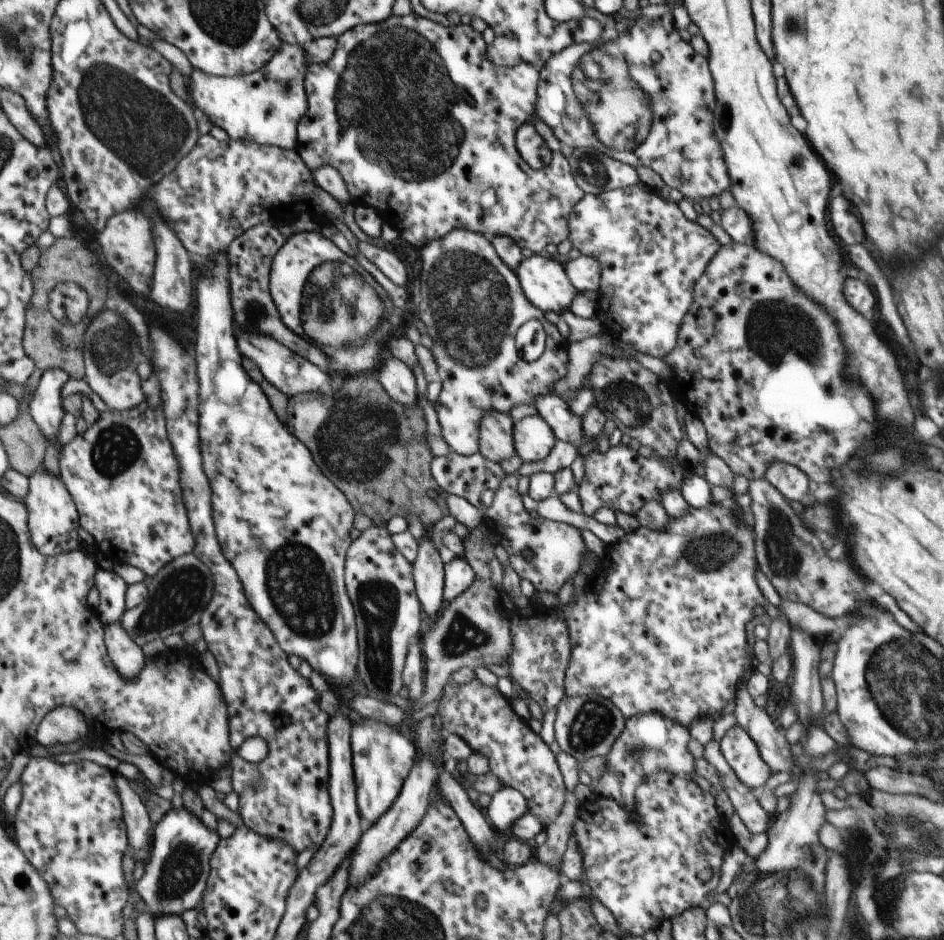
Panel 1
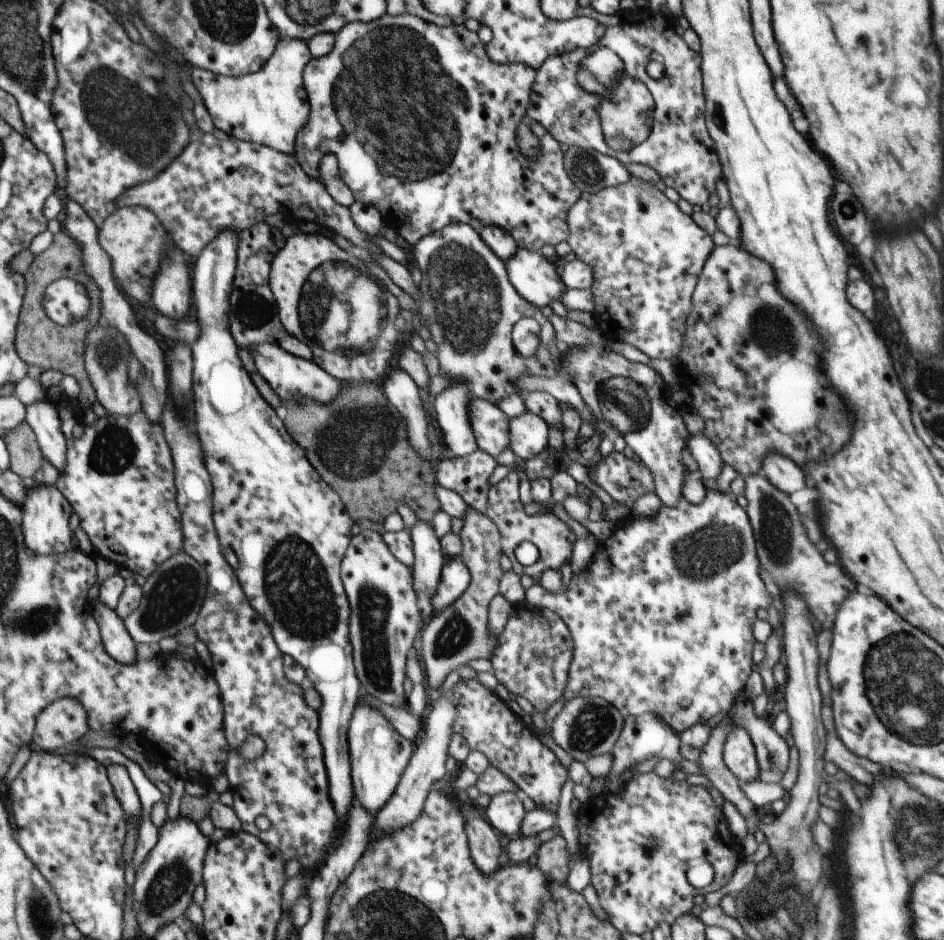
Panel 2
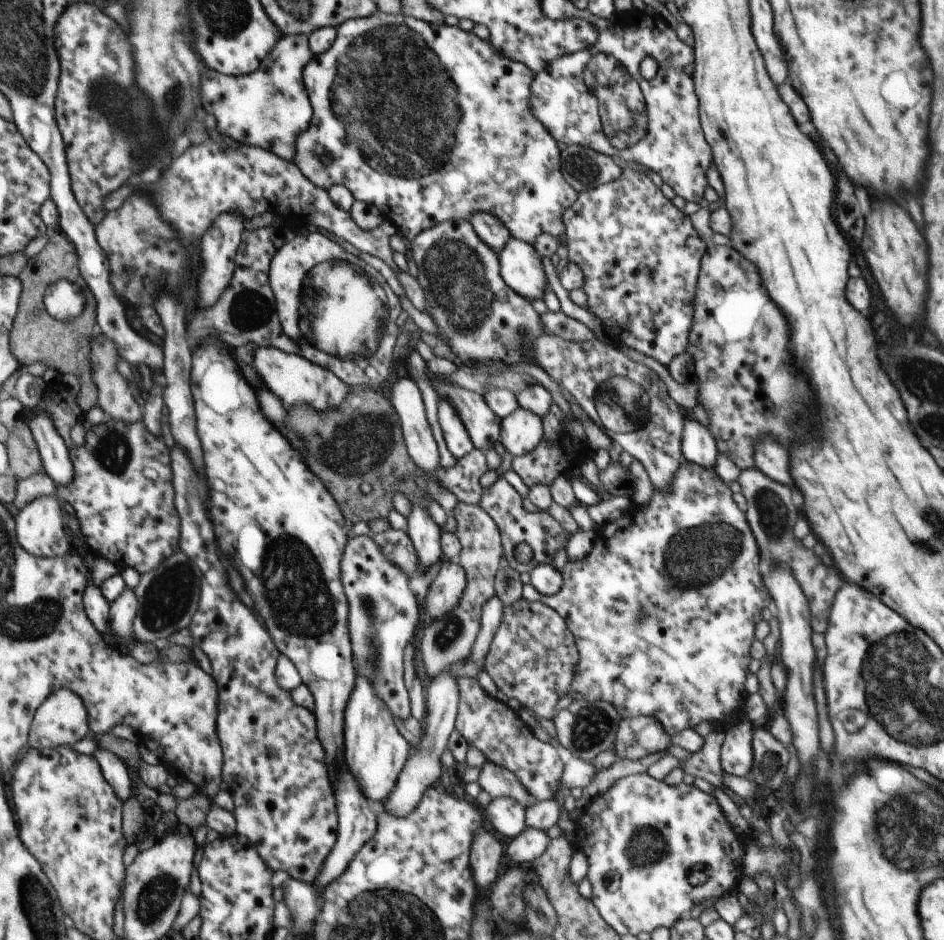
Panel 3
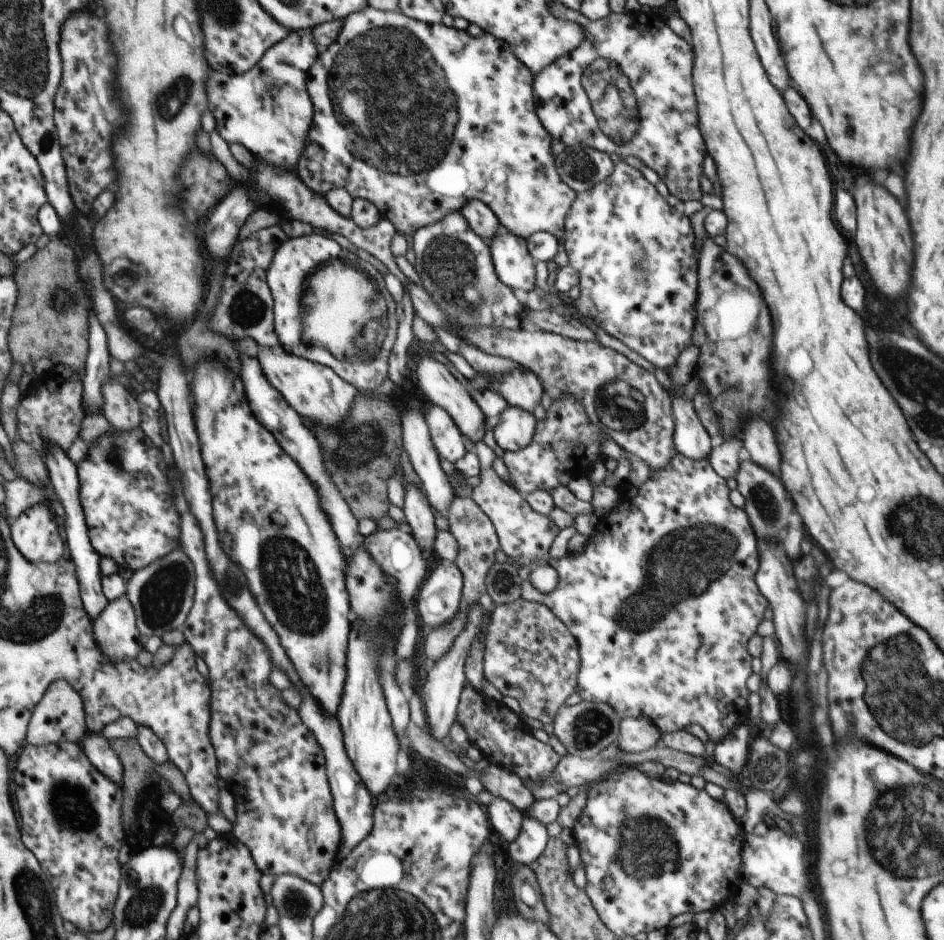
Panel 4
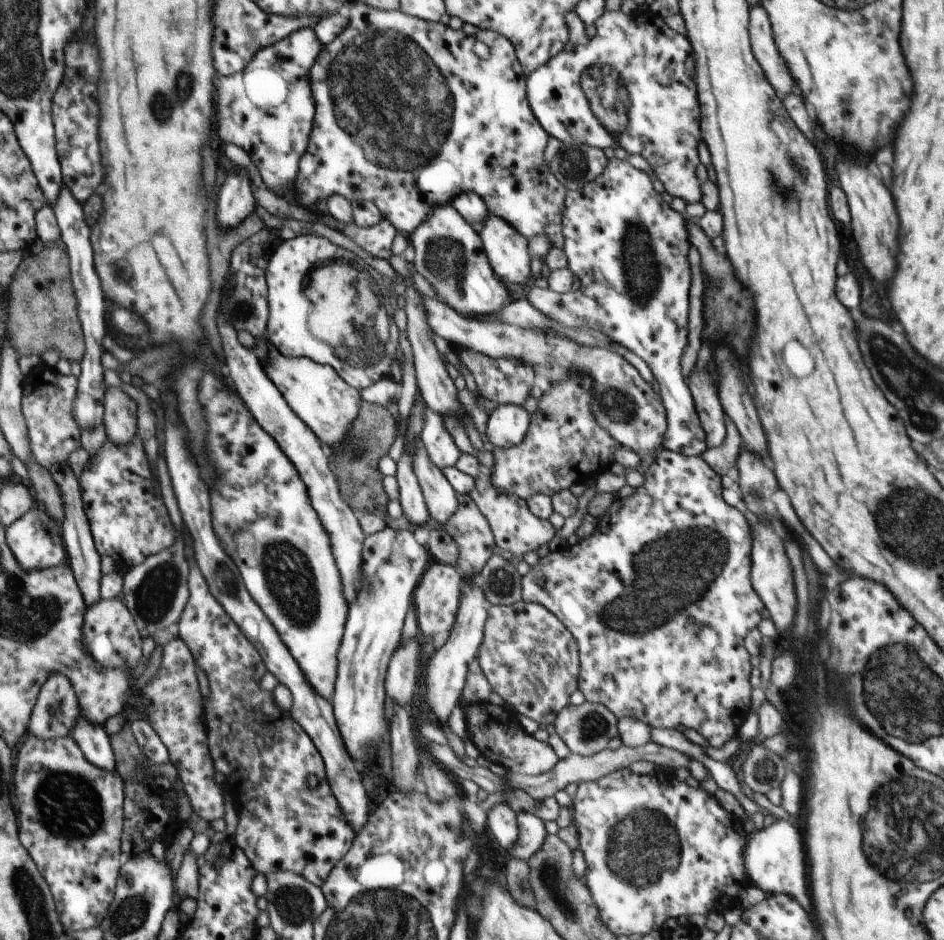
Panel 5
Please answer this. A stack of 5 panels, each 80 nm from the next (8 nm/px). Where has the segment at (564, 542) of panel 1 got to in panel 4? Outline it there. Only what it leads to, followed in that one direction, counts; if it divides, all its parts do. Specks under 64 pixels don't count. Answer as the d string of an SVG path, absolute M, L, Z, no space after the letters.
M478 440L476 455L481 464L480 485L472 488L471 499L490 517L495 526L500 548L505 552L510 564L518 570L524 568L532 569L538 563L548 562L549 550L554 538L560 531L557 524L549 517L537 513L528 504L528 501L514 487L510 486L502 476L494 470L493 464L497 459L496 453L487 446L484 440Z

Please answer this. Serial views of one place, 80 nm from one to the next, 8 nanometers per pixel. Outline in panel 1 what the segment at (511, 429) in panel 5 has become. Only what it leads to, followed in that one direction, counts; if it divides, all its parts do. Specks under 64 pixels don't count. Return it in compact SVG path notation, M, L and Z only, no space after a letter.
M536 414L513 424L513 442L522 461L536 463L550 454L556 439L550 426Z

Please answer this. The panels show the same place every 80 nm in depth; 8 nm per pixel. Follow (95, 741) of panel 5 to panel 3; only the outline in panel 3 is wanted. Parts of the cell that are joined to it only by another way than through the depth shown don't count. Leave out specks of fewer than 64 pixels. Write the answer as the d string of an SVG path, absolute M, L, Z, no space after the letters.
M96 748L95 759L99 762L105 778L113 785L117 797L127 801L133 796L133 780L127 770L127 766L115 754L107 750Z

